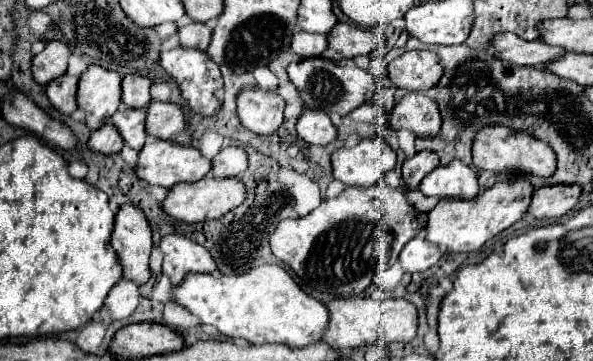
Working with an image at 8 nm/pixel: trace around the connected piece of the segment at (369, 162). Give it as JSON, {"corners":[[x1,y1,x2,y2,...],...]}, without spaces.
{"corners":[[360,138,360,142,352,148,338,148,332,154,332,168,334,178,344,182,346,186,372,186,380,178,384,178,386,172,390,172,396,164,396,152,390,148,390,144,384,138]]}

